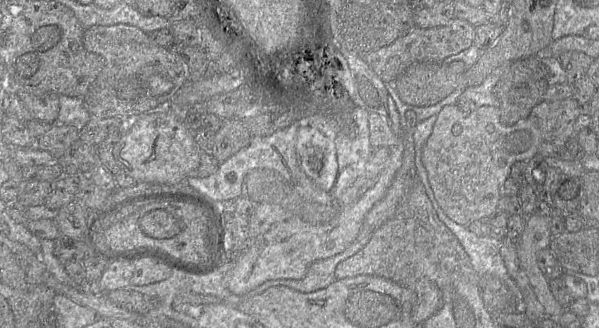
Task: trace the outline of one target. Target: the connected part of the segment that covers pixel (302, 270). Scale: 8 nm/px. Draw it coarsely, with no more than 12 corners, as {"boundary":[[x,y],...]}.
{"boundary":[[402,145],[374,148],[336,201],[307,223],[256,204],[249,248],[230,264],[229,291],[301,279],[344,251],[402,166]]}

